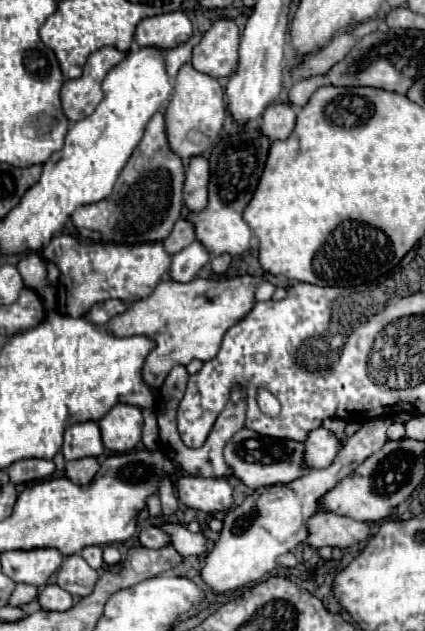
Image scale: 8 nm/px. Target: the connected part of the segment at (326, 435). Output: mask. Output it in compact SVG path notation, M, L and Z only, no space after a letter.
M316 428L304 442L304 462L308 468L326 468L340 452L340 440L326 428Z

